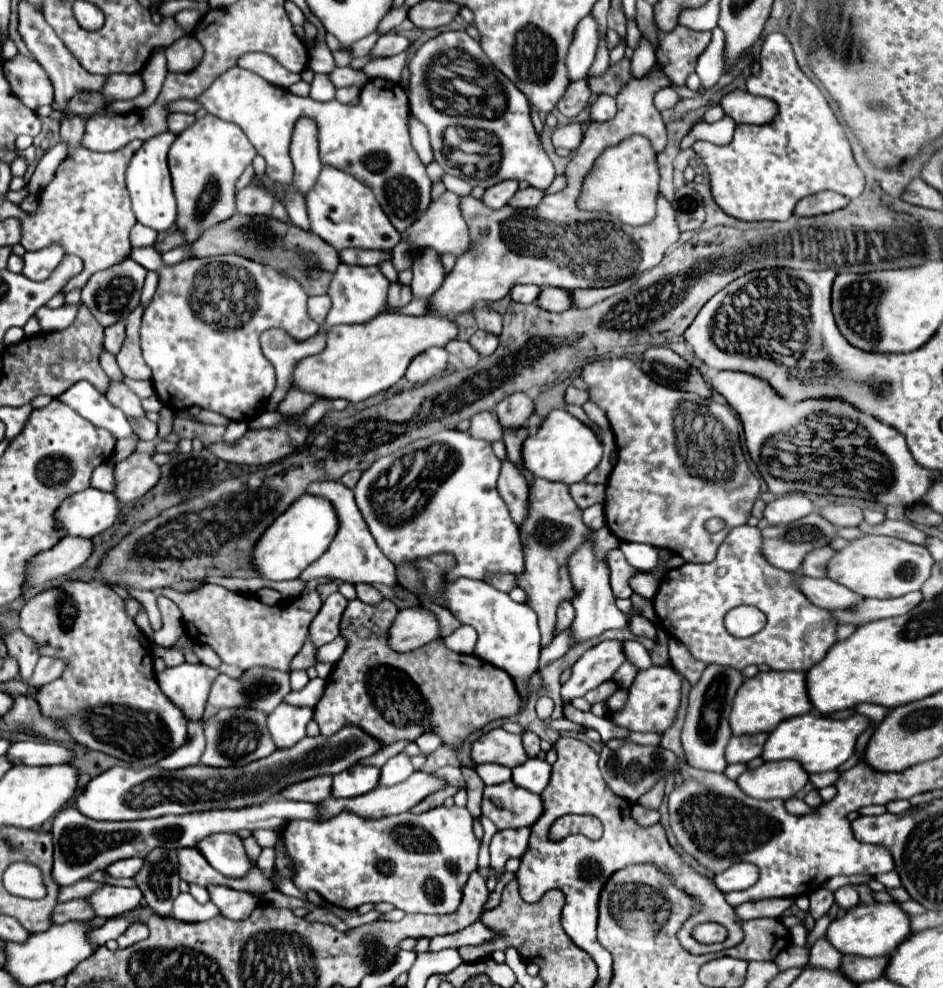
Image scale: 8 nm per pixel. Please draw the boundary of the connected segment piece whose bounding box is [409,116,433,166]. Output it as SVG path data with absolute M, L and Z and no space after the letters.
M411 116L409 132L411 132L411 142L413 142L417 156L421 158L421 162L425 166L429 166L433 162L433 152L431 152L431 146L429 146L429 134L425 132L425 128L421 124L417 124L417 120L413 120L413 116Z

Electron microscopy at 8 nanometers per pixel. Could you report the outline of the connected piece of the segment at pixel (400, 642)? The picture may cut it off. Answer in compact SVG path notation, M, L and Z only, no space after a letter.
M411 606L397 614L397 618L387 630L387 636L391 650L411 652L439 638L439 624L429 610Z

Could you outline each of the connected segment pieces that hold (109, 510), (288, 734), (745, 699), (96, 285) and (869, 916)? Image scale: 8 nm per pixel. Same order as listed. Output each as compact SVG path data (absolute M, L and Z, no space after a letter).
M87 488L85 492L79 492L77 496L69 496L69 500L65 500L65 504L57 512L57 522L61 524L61 528L65 528L69 536L93 538L101 534L103 530L111 528L117 522L119 514L121 514L121 504L113 492Z
M281 702L269 714L269 732L277 748L289 748L305 736L305 726L313 718L313 708L299 708Z
M767 670L745 680L737 690L731 710L731 730L735 736L771 732L779 722L811 712L813 704L807 696L807 672L777 672Z
M125 260L113 268L107 268L107 270L93 274L81 292L81 302L91 310L91 314L97 318L97 322L103 328L113 326L115 322L125 320L129 316L129 312L133 312L139 306L145 276L147 276L145 268L141 268L133 260Z
M875 902L875 904L859 904L853 910L849 910L843 918L831 922L827 928L827 938L843 954L871 958L891 954L909 932L911 932L909 914L897 902L883 902L883 904Z

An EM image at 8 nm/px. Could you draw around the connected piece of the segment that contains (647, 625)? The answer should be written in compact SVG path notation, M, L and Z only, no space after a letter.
M631 616L629 630L631 630L635 636L645 636L645 638L657 642L657 628L655 628L655 624L651 624L645 616Z

